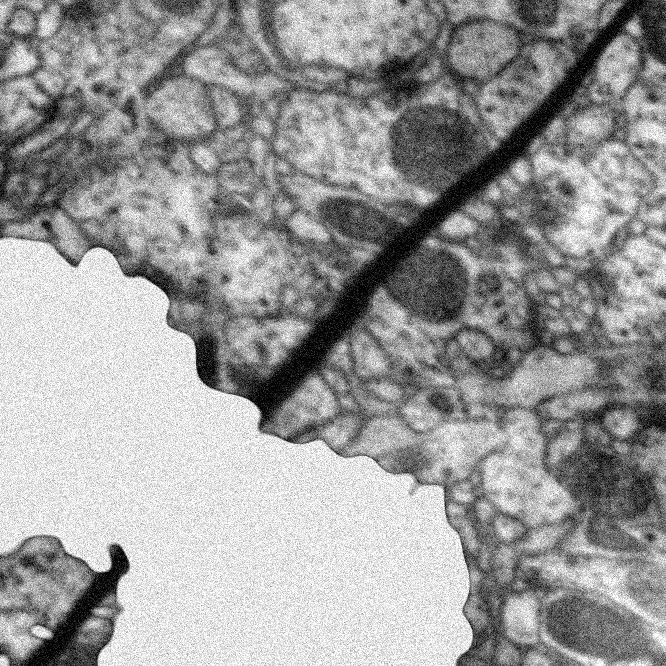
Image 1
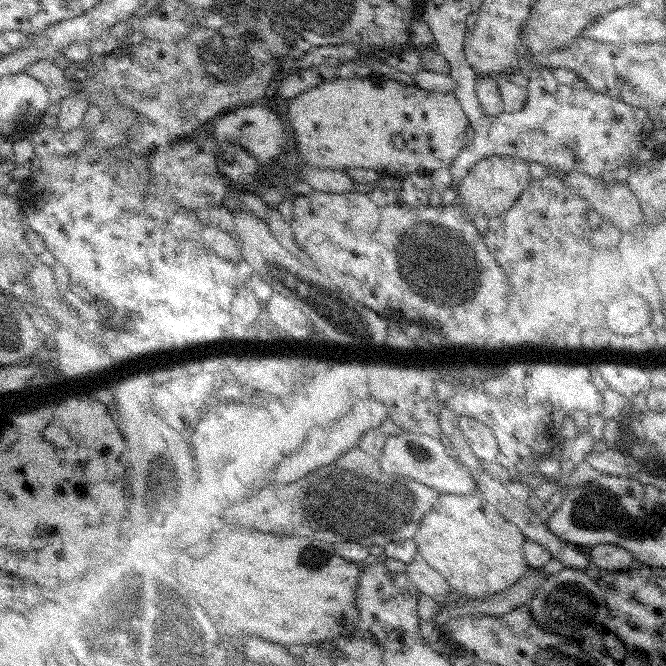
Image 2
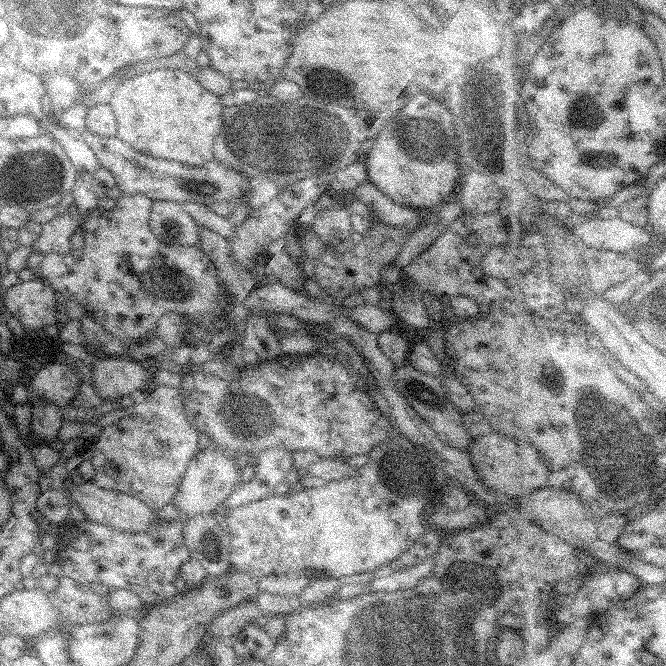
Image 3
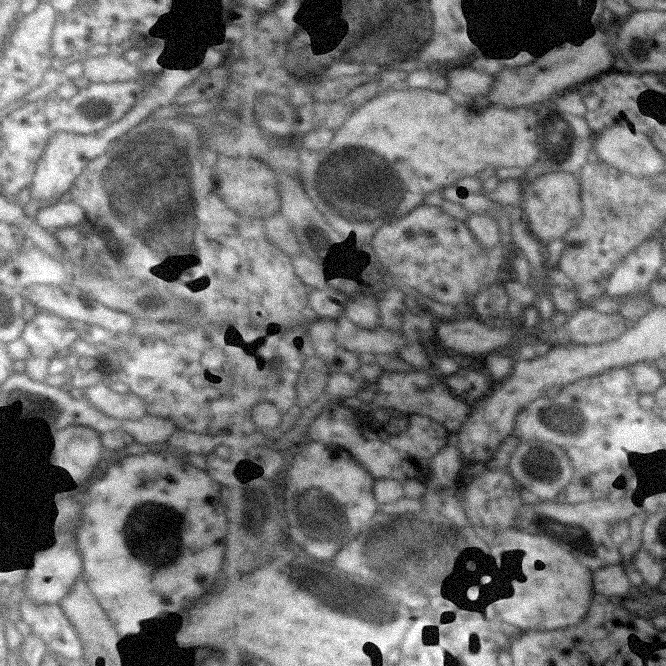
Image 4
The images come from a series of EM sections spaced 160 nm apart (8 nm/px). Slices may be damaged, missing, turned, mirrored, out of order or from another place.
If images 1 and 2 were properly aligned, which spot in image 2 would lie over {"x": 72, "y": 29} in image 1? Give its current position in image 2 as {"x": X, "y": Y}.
{"x": 113, "y": 76}

